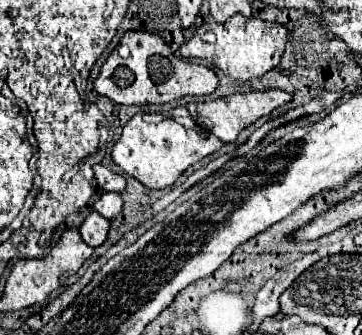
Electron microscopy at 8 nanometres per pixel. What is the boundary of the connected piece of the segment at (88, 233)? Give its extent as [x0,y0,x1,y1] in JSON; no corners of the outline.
[79,212,111,248]

